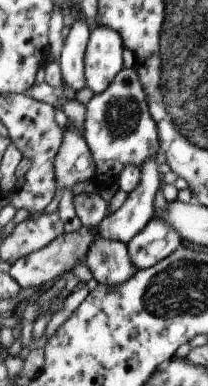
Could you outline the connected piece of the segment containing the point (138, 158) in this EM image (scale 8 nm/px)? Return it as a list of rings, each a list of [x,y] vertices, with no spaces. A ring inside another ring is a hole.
[[[134,67],[122,68],[103,92],[93,95],[88,100],[84,105],[84,109],[83,130],[81,133],[95,165],[93,179],[98,184],[97,193],[101,186],[116,184],[118,174],[123,170],[124,166],[131,165],[139,169],[145,159],[149,159],[159,152],[155,122],[153,122],[149,114],[145,95]]]

